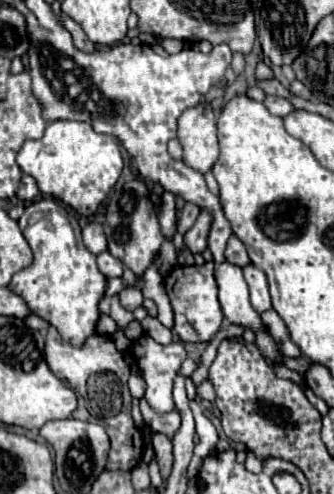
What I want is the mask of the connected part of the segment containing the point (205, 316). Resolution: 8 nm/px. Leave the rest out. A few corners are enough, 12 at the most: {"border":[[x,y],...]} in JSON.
{"border":[[214,263],[174,267],[168,297],[182,341],[222,325]]}

